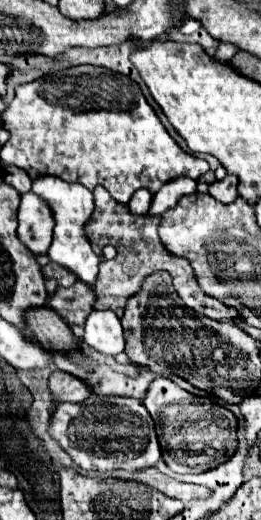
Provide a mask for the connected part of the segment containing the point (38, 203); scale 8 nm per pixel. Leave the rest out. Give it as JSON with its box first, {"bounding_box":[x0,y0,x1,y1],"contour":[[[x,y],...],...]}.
{"bounding_box":[18,192,54,256],"contour":[[[26,192],[18,210],[18,238],[36,256],[46,254],[52,242],[54,216],[42,198]]]}

